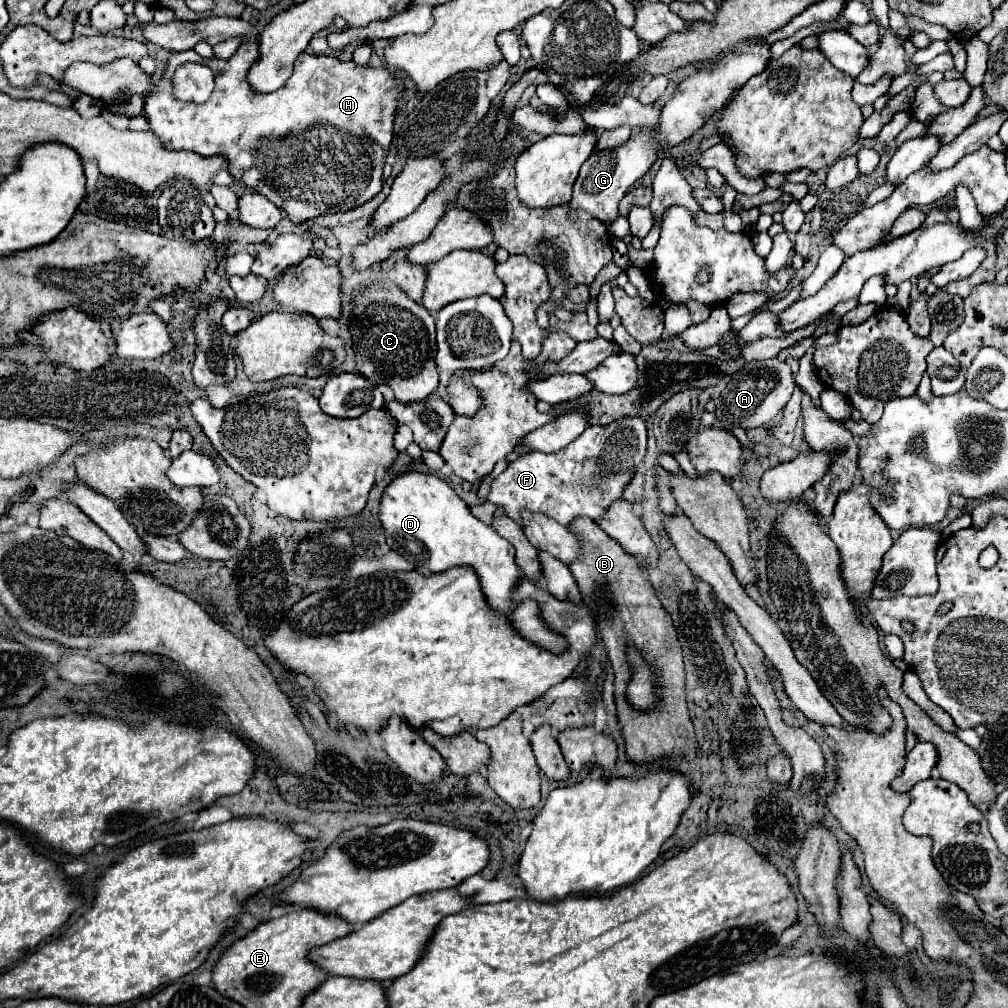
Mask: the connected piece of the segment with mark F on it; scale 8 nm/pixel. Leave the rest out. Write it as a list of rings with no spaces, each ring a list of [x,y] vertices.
[[[641,417],[617,419],[607,427],[589,425],[575,441],[557,453],[527,453],[511,461],[493,481],[489,501],[501,505],[513,521],[523,525],[521,509],[543,513],[561,525],[571,525],[577,517],[599,521],[613,501],[623,497],[623,489],[639,471],[647,449],[647,427]]]

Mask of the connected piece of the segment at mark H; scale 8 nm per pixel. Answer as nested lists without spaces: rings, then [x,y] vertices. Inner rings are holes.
[[[247,41],[235,51],[229,59],[205,59],[199,57],[193,49],[171,53],[169,65],[163,73],[159,85],[155,85],[153,95],[145,101],[145,117],[149,121],[151,131],[159,141],[171,151],[193,151],[203,157],[223,155],[229,161],[229,171],[237,181],[245,181],[249,187],[259,189],[259,193],[267,195],[277,207],[285,209],[293,223],[301,223],[325,213],[347,211],[353,207],[363,205],[373,195],[381,191],[381,173],[383,163],[393,139],[393,119],[397,109],[397,99],[403,91],[399,79],[395,79],[385,67],[361,67],[353,61],[343,63],[335,57],[315,55],[315,53],[301,53],[295,61],[293,75],[287,83],[273,91],[271,95],[263,95],[253,91],[247,81],[245,73],[259,57],[259,43]],[[187,61],[197,61],[215,73],[215,89],[213,97],[199,105],[199,103],[185,103],[173,97],[173,73],[179,65]]]

